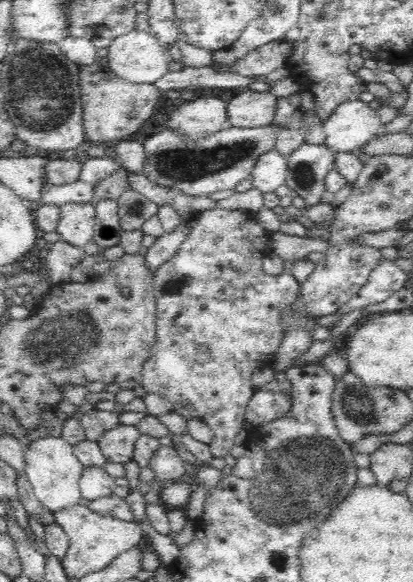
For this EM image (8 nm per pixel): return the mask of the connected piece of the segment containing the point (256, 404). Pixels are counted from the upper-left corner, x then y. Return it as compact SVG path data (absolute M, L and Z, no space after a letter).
M258 390L246 406L245 421L253 427L284 417L291 408L290 394L281 391Z

